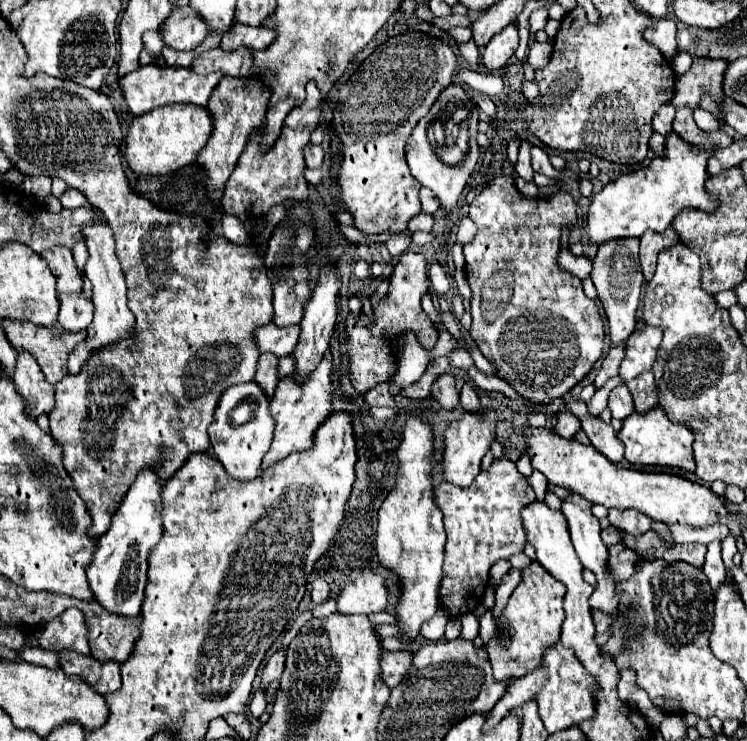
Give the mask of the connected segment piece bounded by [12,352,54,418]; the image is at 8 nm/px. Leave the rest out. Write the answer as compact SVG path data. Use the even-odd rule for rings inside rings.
M18 352L18 364L12 380L16 390L26 398L26 410L30 416L36 418L54 408L54 386L44 380L40 366L32 356L28 356L28 352Z

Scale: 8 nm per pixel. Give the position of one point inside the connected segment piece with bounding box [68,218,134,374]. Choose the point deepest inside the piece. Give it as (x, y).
(113, 321)

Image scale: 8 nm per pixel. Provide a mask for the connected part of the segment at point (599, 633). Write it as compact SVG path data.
M592 610L592 618L594 624L596 624L596 642L598 644L604 644L608 640L608 616L604 612L598 612L598 610Z

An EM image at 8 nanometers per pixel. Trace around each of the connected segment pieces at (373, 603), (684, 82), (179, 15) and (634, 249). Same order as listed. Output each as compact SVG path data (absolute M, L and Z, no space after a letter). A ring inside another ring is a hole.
M364 572L358 580L350 582L338 596L338 612L342 614L384 612L386 604L386 580L376 572Z
M694 56L692 68L684 76L678 76L678 80L676 80L672 104L676 108L690 106L694 110L700 104L702 92L712 94L716 98L716 102L720 104L724 98L722 80L724 80L724 72L726 72L728 64L730 64L728 60Z
M190 6L176 8L162 26L164 42L176 50L194 50L208 34L208 24Z
M628 238L628 240L608 240L608 244L600 244L592 268L592 282L598 290L598 298L604 304L604 312L608 316L608 326L610 326L610 338L612 344L618 344L626 340L636 324L636 310L640 304L640 290L644 276L640 272L640 260L638 260L638 238Z

